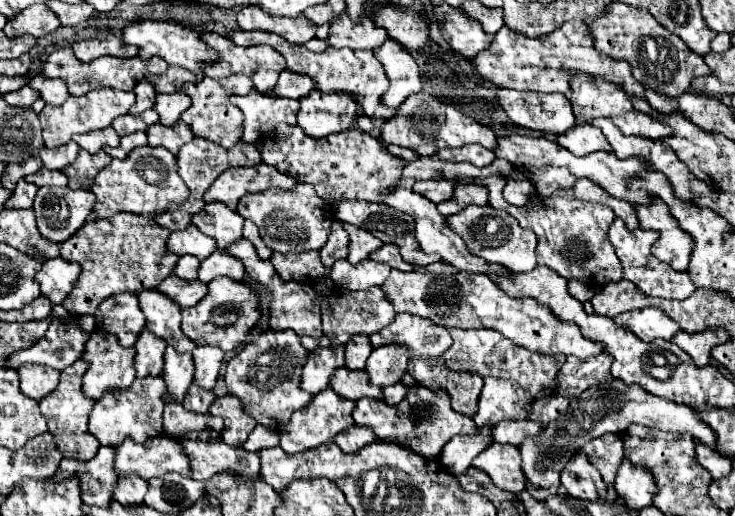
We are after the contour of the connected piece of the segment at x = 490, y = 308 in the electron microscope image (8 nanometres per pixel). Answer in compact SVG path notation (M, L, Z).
M435 262L423 268L413 268L411 272L391 270L383 288L397 314L409 312L429 318L431 322L447 328L491 328L517 346L549 356L565 354L585 360L603 352L597 342L589 342L587 338L583 338L577 324L557 322L557 318L549 314L547 306L541 306L531 298L509 298L487 274L461 272L445 262Z

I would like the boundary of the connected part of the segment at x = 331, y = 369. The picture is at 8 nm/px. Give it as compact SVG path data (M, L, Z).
M343 346L333 348L319 348L309 352L307 364L303 366L301 388L309 394L317 394L325 390L331 382L331 376L339 366L345 366L345 352Z

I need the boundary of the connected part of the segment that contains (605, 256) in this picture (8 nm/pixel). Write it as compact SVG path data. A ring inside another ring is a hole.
M487 176L487 178L461 178L461 182L483 184L489 190L489 206L513 214L521 228L533 230L537 236L537 264L545 264L551 270L557 270L567 280L579 280L591 288L603 286L611 280L621 280L621 262L607 240L607 230L615 218L613 210L601 204L579 202L571 196L549 196L549 198L531 198L525 206L513 206L503 200L505 178Z

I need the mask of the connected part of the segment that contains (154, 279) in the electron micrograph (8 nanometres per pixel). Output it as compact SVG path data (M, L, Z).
M115 214L113 218L87 222L73 238L61 244L61 258L79 262L81 274L77 286L65 298L63 306L77 316L95 314L97 306L121 292L139 292L153 290L163 278L167 278L175 264L177 256L165 250L169 230L159 226L155 220L147 220L135 214Z

